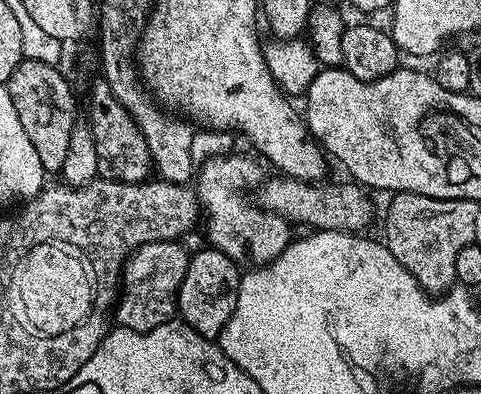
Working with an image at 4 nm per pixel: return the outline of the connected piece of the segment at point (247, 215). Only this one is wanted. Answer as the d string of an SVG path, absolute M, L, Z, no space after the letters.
M226 156L213 157L200 165L195 172L195 191L200 211L203 213L203 224L205 220L205 232L209 235L208 243L217 248L227 258L234 261L238 266L260 266L270 264L288 246L291 239L290 221L284 220L275 212L268 212L262 208L260 203L249 201L248 192L262 183L260 159L252 160L249 156Z

